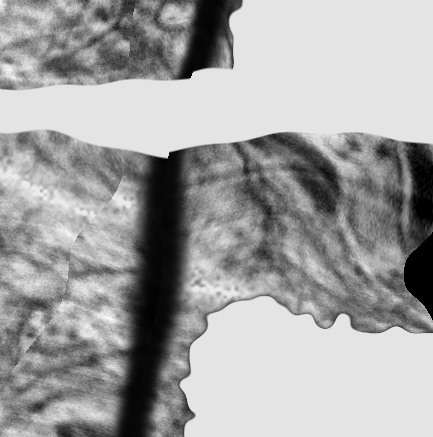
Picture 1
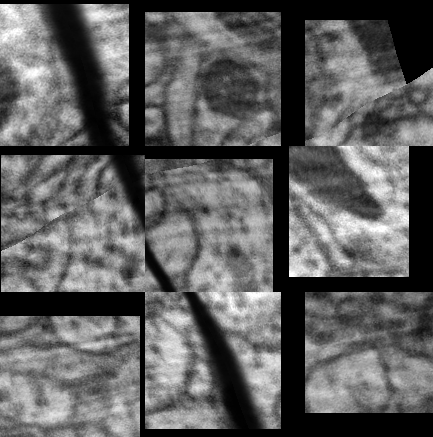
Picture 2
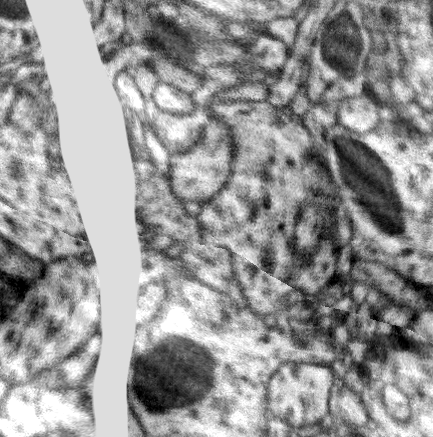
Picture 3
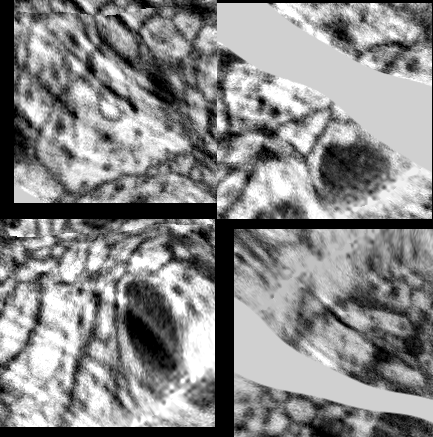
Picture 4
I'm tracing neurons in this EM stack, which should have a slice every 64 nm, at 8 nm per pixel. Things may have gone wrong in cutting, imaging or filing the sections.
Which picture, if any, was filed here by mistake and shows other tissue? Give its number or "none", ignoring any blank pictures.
none

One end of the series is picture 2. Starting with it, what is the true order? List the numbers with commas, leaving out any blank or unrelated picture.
2, 3, 4, 1

